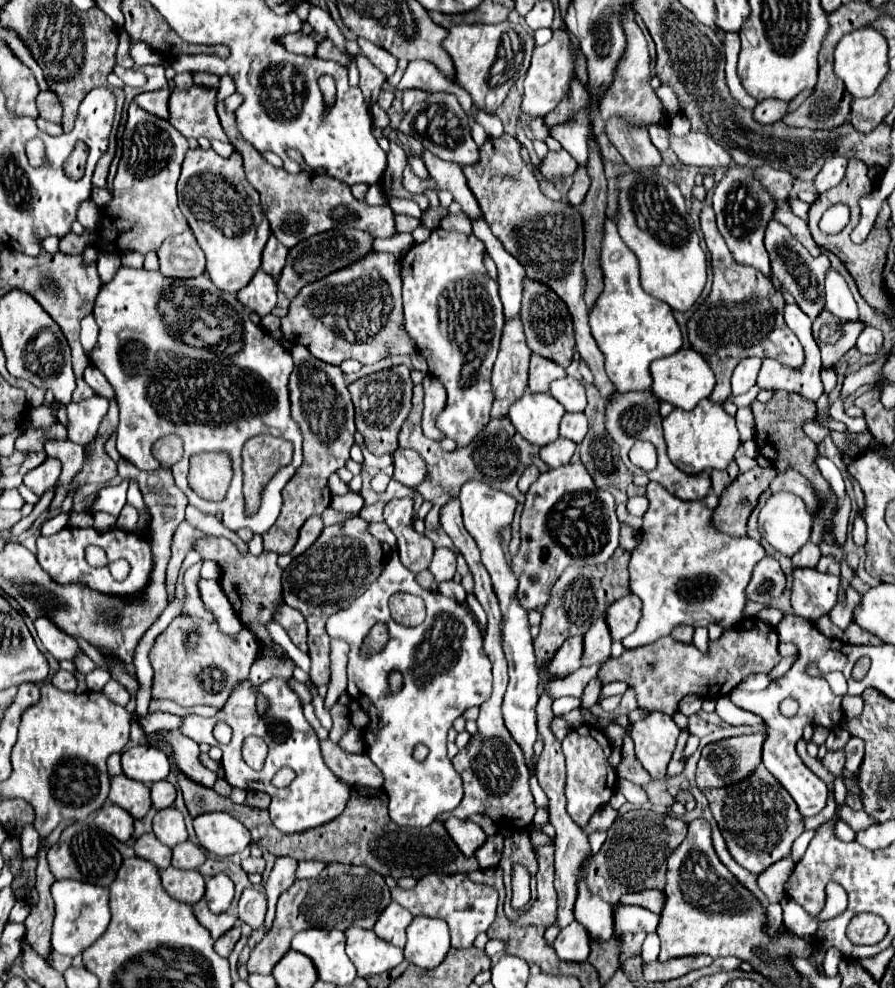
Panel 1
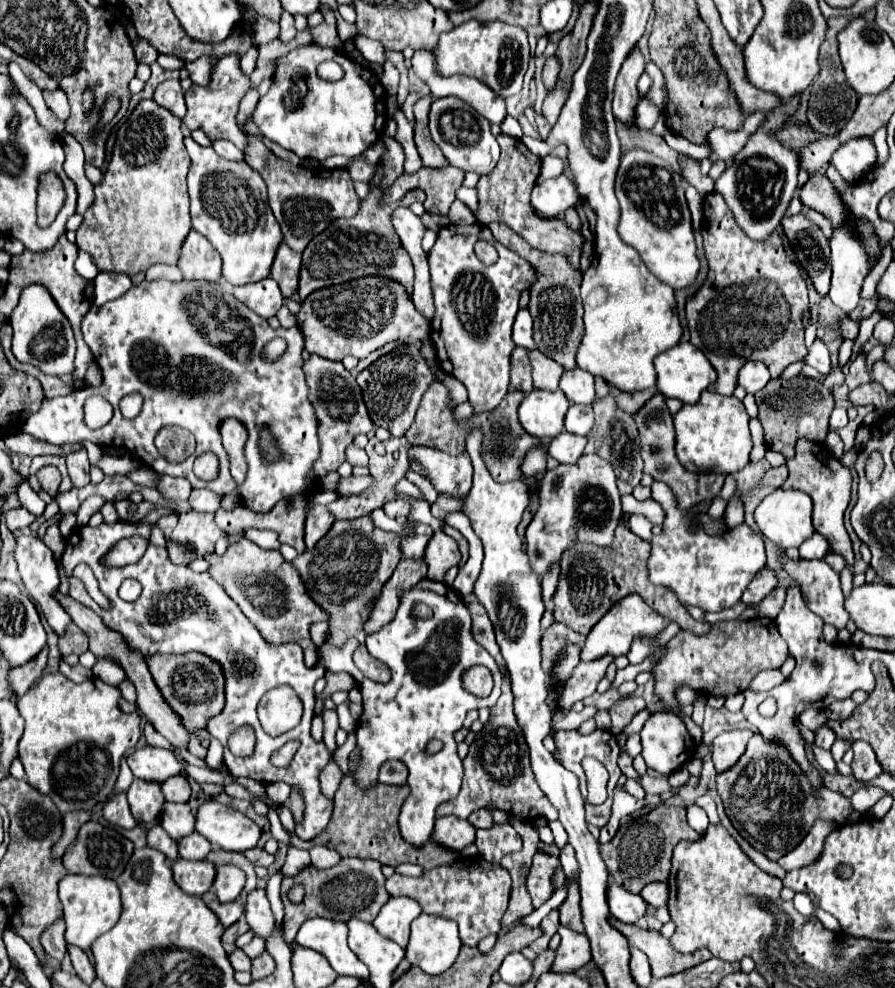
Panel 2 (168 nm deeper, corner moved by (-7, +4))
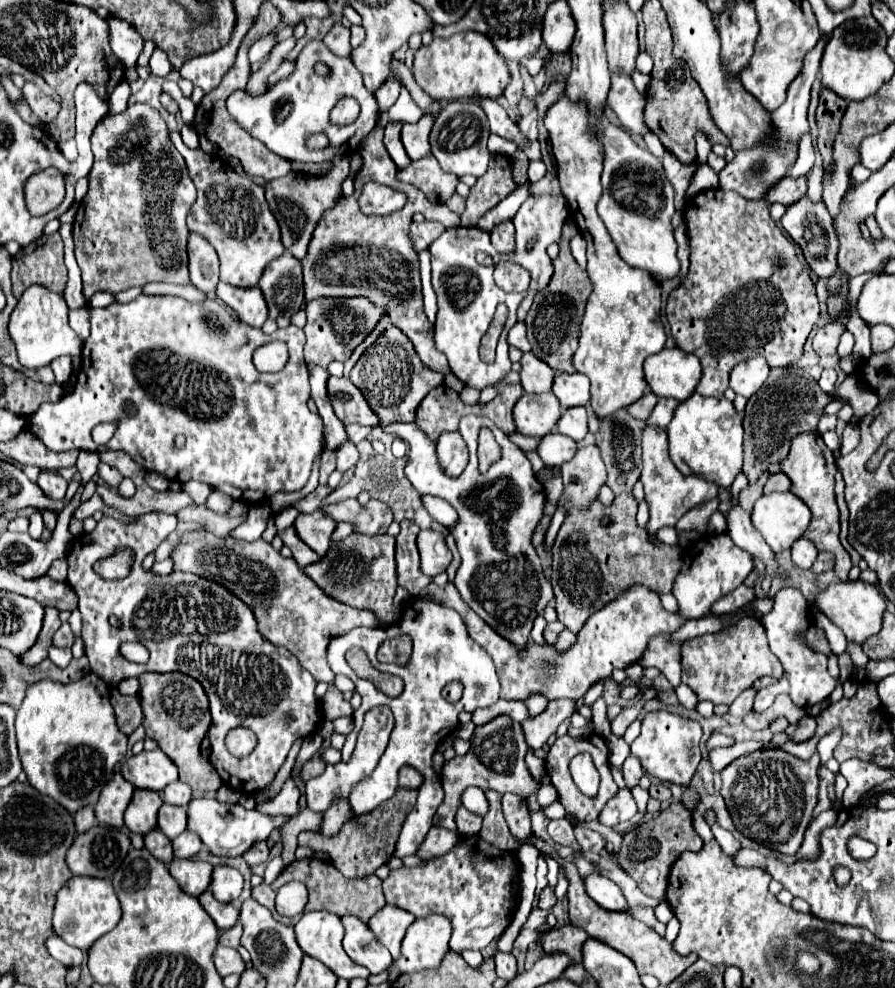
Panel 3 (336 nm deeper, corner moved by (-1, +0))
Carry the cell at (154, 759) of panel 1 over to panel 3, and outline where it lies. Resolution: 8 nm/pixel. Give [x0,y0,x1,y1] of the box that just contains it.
[122,751,178,791]

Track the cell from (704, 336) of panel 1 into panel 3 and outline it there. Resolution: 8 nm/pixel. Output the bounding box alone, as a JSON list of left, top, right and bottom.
[666,189,820,397]

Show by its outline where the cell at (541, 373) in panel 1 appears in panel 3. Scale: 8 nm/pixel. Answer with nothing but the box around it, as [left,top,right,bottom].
[520,353,554,393]

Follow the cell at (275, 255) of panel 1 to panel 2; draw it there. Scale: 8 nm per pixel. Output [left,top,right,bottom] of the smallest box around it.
[270,243,302,299]

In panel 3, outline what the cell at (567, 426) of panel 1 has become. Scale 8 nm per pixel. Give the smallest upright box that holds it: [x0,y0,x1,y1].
[558,407,588,441]

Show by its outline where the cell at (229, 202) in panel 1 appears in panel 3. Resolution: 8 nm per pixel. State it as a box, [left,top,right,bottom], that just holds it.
[170,131,284,287]

